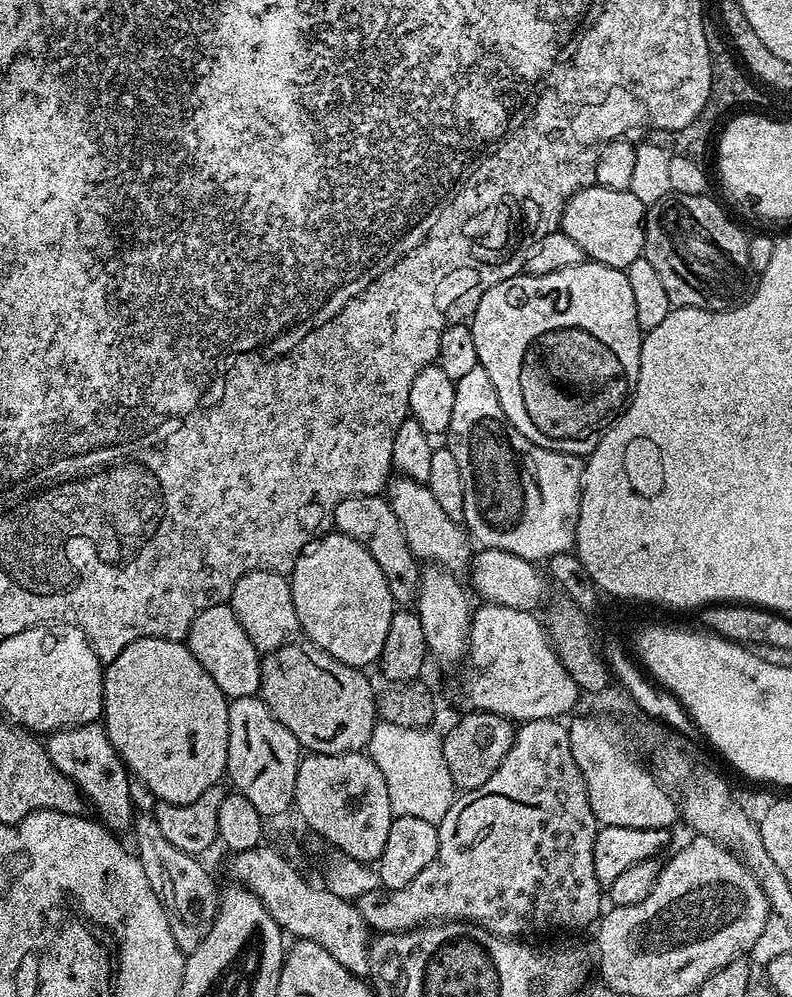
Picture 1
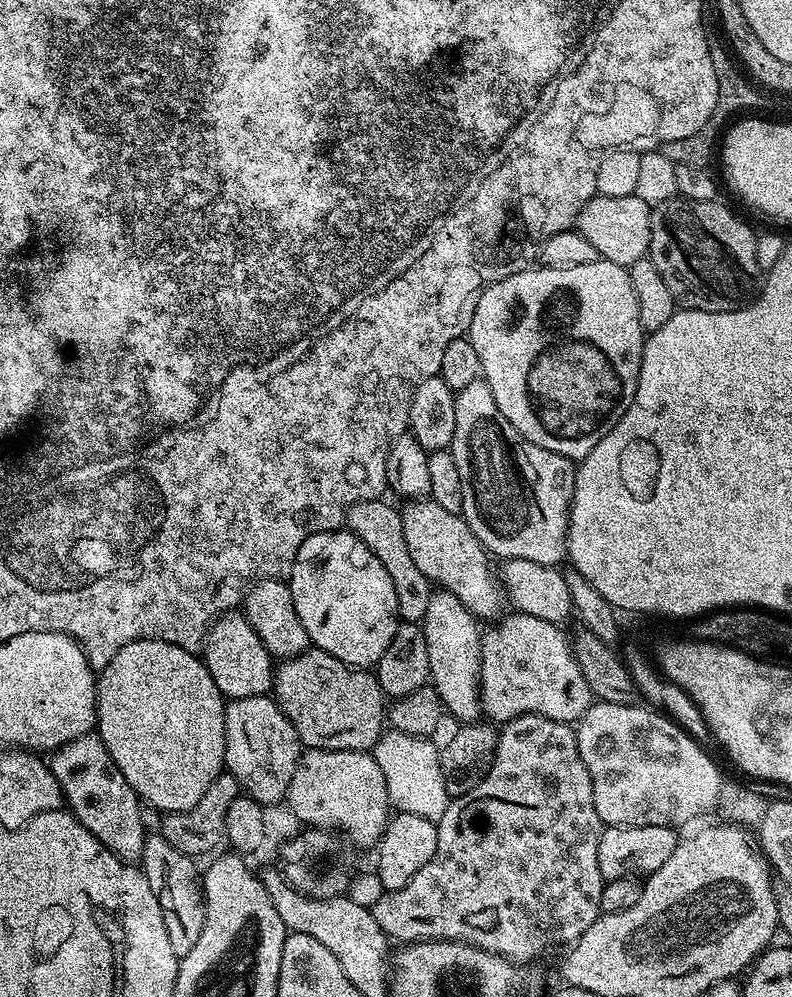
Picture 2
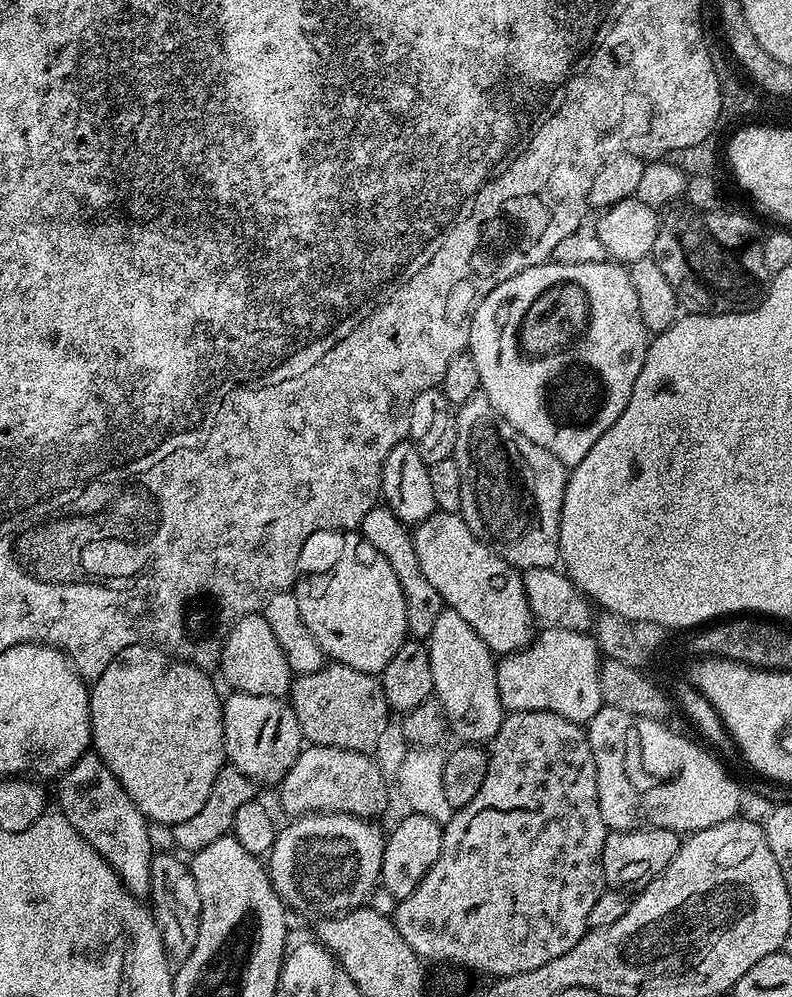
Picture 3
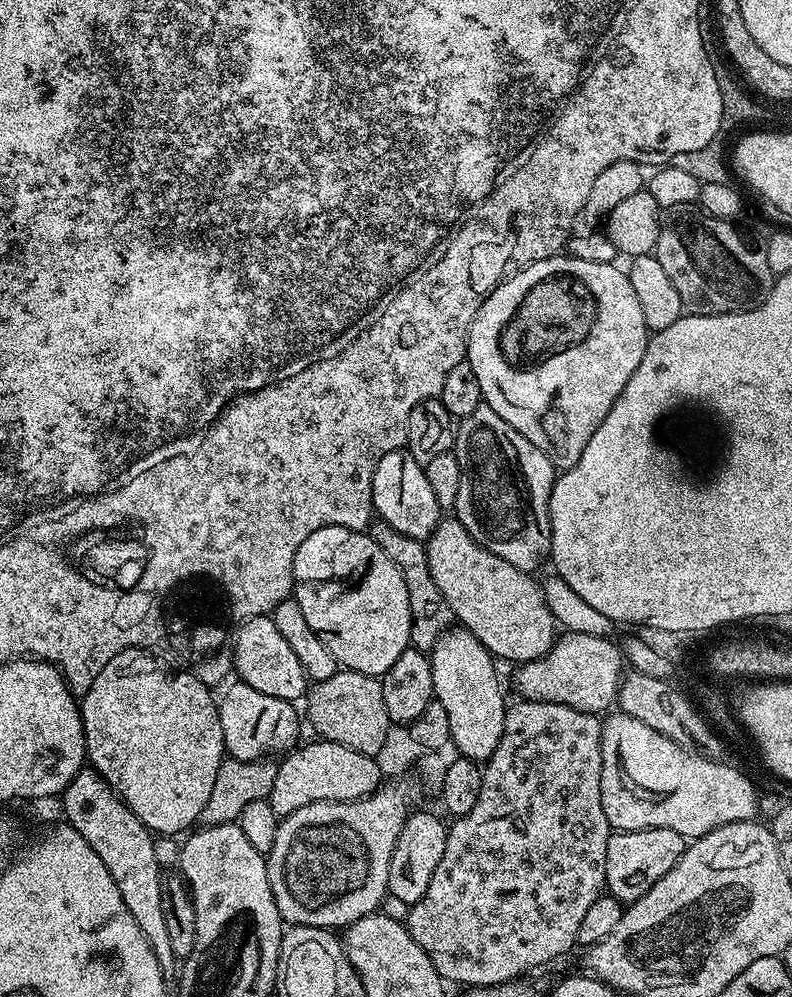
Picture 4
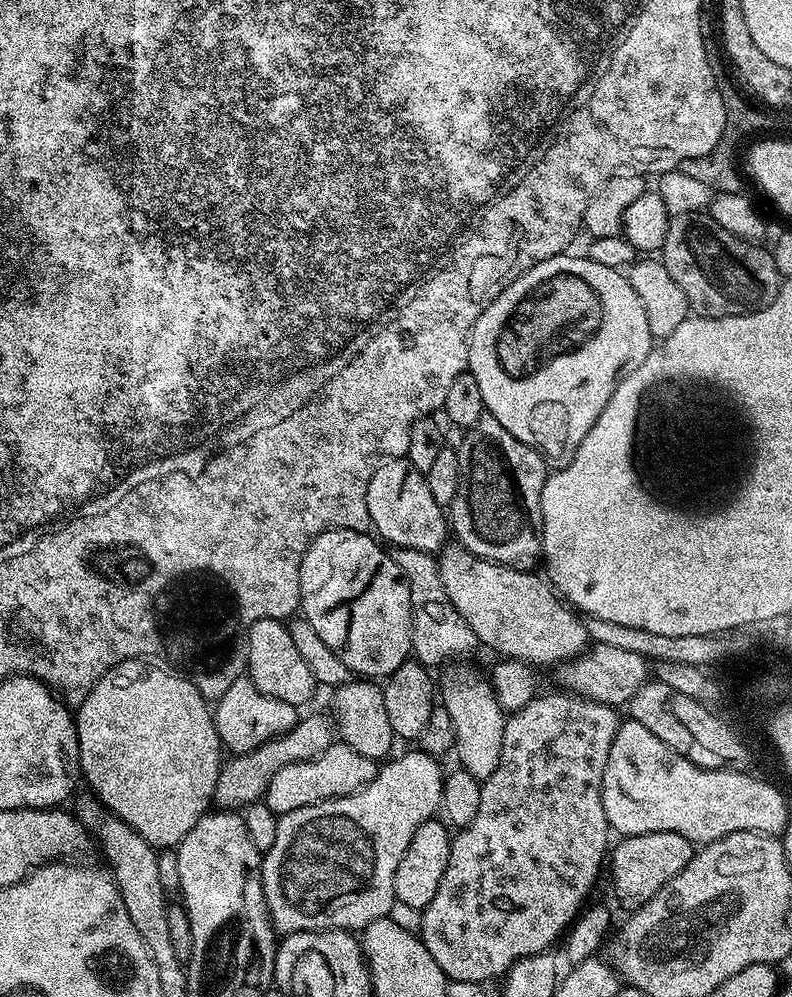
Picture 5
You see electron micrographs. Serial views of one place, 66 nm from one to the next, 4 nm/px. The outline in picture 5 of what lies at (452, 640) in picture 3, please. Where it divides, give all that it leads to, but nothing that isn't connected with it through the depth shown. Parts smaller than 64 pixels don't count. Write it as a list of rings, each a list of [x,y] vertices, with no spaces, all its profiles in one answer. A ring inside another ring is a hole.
[[[454,670],[444,678],[440,702],[454,724],[453,751],[459,760],[459,767],[466,769],[476,780],[487,780],[501,760],[502,739],[507,720],[504,709],[493,694],[491,683],[468,670]]]

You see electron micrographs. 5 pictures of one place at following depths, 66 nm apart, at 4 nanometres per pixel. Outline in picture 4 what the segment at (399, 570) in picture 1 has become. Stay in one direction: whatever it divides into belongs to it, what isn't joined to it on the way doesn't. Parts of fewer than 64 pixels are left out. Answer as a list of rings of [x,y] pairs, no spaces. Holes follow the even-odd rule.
[[[383,522],[373,523],[370,528],[370,535],[373,540],[378,542],[378,546],[382,546],[384,553],[404,571],[406,590],[410,594],[411,647],[418,649],[420,652],[431,653],[440,636],[453,627],[454,617],[450,606],[442,598],[438,586],[434,586],[434,578],[430,578],[427,547],[421,541],[398,534],[398,530],[394,530]]]

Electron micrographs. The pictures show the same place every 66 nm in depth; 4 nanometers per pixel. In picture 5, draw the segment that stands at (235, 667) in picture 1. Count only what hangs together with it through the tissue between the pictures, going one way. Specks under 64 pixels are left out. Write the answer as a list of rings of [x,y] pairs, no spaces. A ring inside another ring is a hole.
[[[262,618],[251,621],[246,637],[246,676],[262,690],[262,694],[297,706],[303,706],[318,691],[314,674],[310,674],[310,666],[306,666],[302,654],[298,654],[288,624],[283,620]]]

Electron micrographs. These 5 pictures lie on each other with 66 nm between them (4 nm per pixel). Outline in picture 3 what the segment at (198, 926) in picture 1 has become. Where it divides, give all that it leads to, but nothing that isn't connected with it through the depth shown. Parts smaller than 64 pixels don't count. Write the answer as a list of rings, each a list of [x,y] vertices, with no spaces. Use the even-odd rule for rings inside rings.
[[[171,851],[156,852],[150,862],[151,907],[156,915],[156,925],[162,934],[164,948],[168,959],[179,962],[190,958],[190,950],[194,950],[194,942],[198,942],[198,926],[200,925],[200,899],[198,898],[198,882],[194,882],[194,874],[187,863],[179,860],[179,855]]]

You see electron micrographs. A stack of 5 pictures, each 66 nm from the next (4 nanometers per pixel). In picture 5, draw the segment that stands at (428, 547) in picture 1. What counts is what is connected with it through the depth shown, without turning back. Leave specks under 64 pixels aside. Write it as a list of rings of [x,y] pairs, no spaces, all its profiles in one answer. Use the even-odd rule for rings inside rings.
[[[452,542],[439,553],[438,563],[442,586],[446,586],[446,598],[454,602],[454,610],[466,618],[466,626],[474,630],[477,641],[497,652],[497,657],[510,660],[523,660],[526,664],[559,666],[566,660],[581,656],[589,647],[588,631],[584,620],[573,612],[567,603],[554,591],[551,583],[543,575],[535,576],[535,571],[520,572],[507,568],[495,560],[484,560],[470,550]]]

